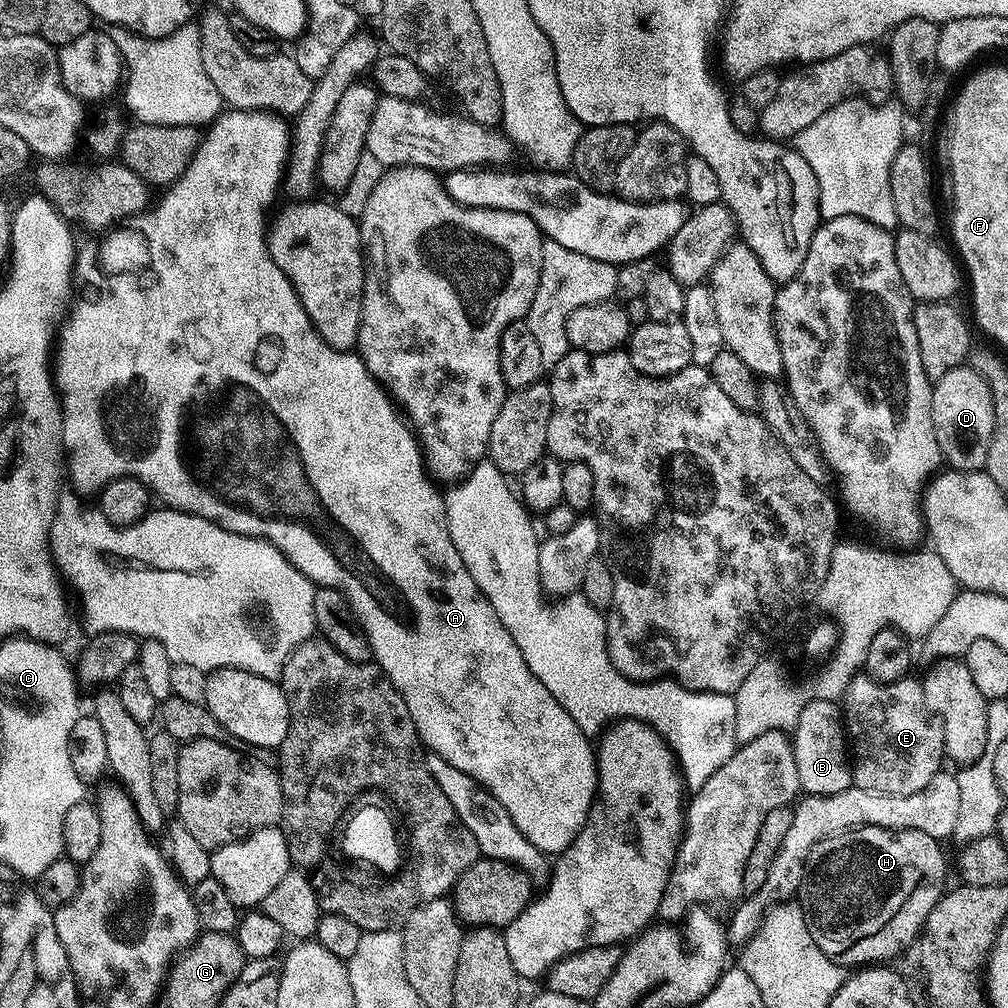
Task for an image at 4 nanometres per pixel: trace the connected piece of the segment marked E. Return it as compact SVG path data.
M858 674L846 686L842 697L842 719L846 743L850 749L853 785L878 794L918 794L945 763L944 736L926 706L924 685L919 679L905 678L893 684L878 684L869 676Z

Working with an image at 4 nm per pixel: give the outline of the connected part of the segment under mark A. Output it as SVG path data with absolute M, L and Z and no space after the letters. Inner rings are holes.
M245 108L221 111L220 115L211 124L207 125L206 131L201 135L200 145L196 148L196 155L192 157L192 161L188 163L186 170L174 183L167 185L165 192L168 193L157 204L155 201L143 213L144 232L139 232L136 228L124 228L128 226L120 226L105 235L109 236L101 242L100 249L96 252L96 268L85 270L84 276L88 281L81 286L80 293L76 296L76 301L74 301L75 296L71 301L71 304L73 303L72 309L69 310L68 317L66 317L67 312L63 317L62 323L58 328L58 335L54 340L54 387L60 408L60 438L63 451L66 453L67 479L68 476L72 479L73 485L71 487L77 493L92 492L92 494L96 494L112 480L117 480L123 476L133 476L135 480L142 482L148 487L149 493L154 494L155 499L156 496L160 499L159 503L161 505L173 508L179 512L185 512L186 514L194 514L198 518L206 518L210 522L214 522L234 534L253 536L259 540L268 540L299 572L306 574L306 578L310 578L313 584L322 588L333 588L341 592L346 598L350 610L355 614L356 621L360 624L360 629L364 631L366 638L370 642L373 661L388 676L390 683L404 696L406 710L410 710L410 718L414 718L416 734L420 737L421 745L431 755L440 756L446 762L450 762L450 766L454 766L454 770L462 770L462 774L470 774L470 778L474 778L474 782L478 782L490 794L494 794L494 798L498 798L498 802L502 802L502 806L506 806L506 814L510 814L510 818L514 818L514 826L518 826L518 830L522 830L522 834L526 834L526 838L530 842L534 842L534 846L538 846L538 850L542 850L546 854L565 852L570 846L570 842L574 842L577 834L582 830L582 826L588 817L588 811L592 808L592 802L596 799L598 785L596 782L596 758L593 741L581 730L578 722L574 722L574 718L570 718L570 714L566 714L566 710L562 710L558 698L554 698L554 694L550 694L550 690L546 690L546 686L542 686L542 682L538 682L538 678L534 678L530 666L526 666L526 658L522 658L522 650L518 650L518 645L515 644L514 638L510 638L510 630L506 630L506 626L502 626L502 621L498 619L498 614L494 614L494 606L490 606L486 594L482 594L482 590L478 590L478 582L474 582L474 578L470 578L470 570L466 570L466 562L462 562L462 558L458 555L458 550L454 550L454 542L450 542L450 530L446 526L446 510L444 509L444 497L441 489L436 489L439 487L434 483L432 477L428 475L424 466L424 453L420 451L419 441L416 439L416 435L411 427L406 423L405 417L398 411L392 397L385 392L383 386L366 370L366 366L360 361L360 357L355 351L339 352L336 348L331 348L316 333L316 327L310 322L310 318L306 314L306 310L302 306L302 302L298 298L294 286L290 286L286 274L282 274L282 270L278 270L274 258L270 258L264 215L267 214L268 207L275 202L276 191L278 193L281 191L284 169L288 162L288 150L291 146L292 133L290 131L290 124L281 115L274 112L251 112Z

